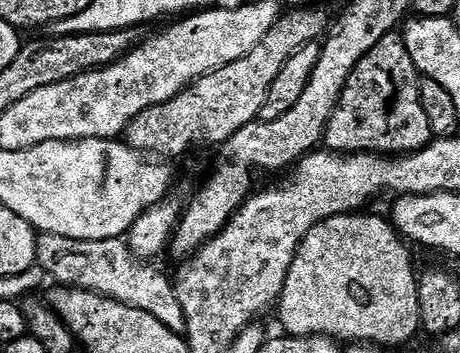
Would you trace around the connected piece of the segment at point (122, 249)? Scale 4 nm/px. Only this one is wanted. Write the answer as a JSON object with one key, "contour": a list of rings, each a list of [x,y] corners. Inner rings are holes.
{"contour":[[[45,233],[38,238],[36,243],[36,262],[38,268],[46,276],[48,273],[55,280],[55,283],[58,283],[60,286],[73,289],[88,289],[94,293],[99,293],[103,297],[112,297],[115,301],[132,305],[141,311],[149,311],[149,315],[153,315],[153,319],[161,319],[161,323],[165,323],[165,327],[169,327],[169,331],[180,335],[187,332],[185,315],[181,311],[181,303],[177,303],[177,295],[175,294],[172,278],[168,274],[166,277],[161,270],[154,269],[151,266],[154,264],[148,263],[144,258],[135,256],[126,240],[118,237],[101,239],[100,241],[65,239],[65,235]]]}

